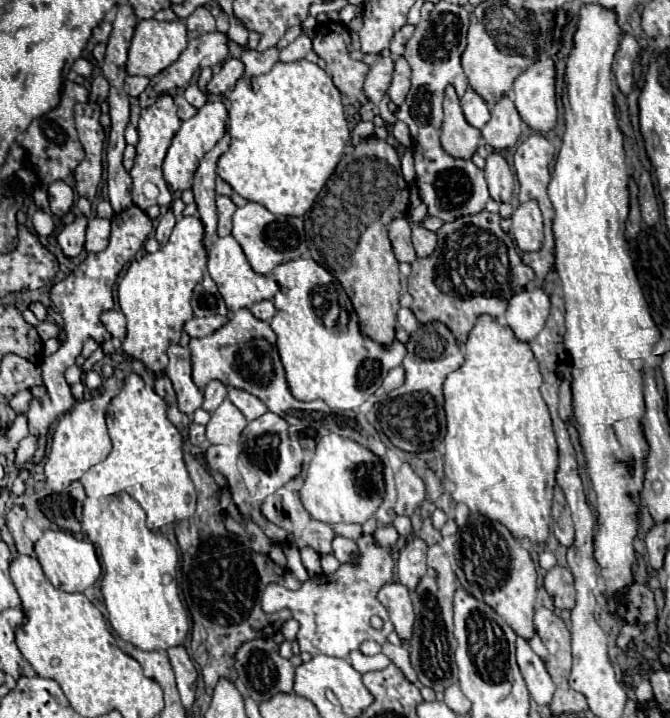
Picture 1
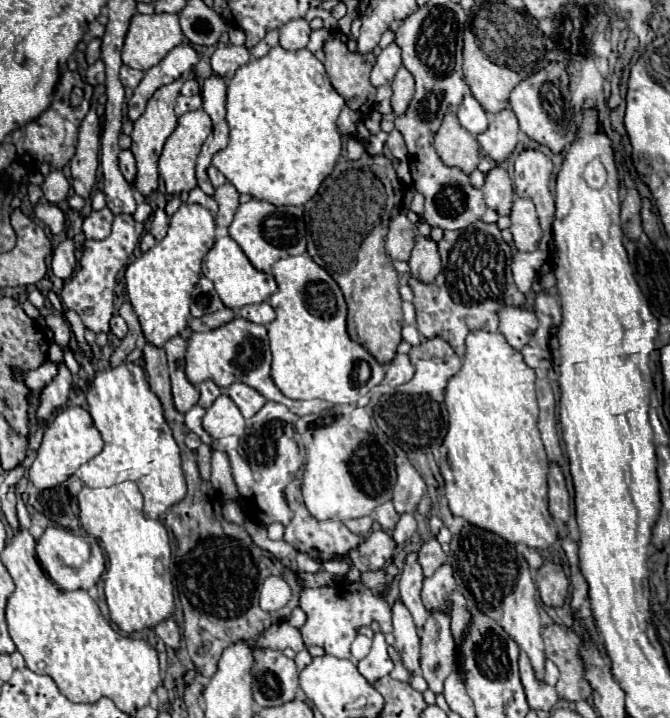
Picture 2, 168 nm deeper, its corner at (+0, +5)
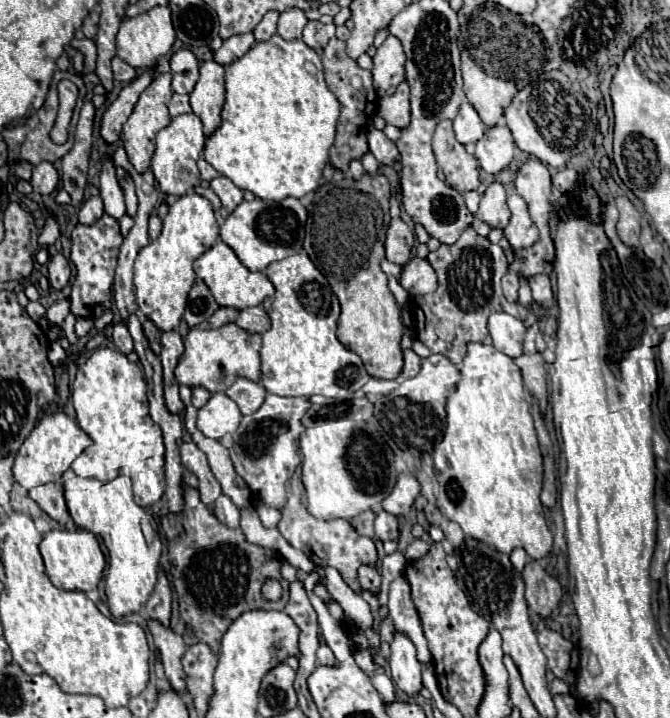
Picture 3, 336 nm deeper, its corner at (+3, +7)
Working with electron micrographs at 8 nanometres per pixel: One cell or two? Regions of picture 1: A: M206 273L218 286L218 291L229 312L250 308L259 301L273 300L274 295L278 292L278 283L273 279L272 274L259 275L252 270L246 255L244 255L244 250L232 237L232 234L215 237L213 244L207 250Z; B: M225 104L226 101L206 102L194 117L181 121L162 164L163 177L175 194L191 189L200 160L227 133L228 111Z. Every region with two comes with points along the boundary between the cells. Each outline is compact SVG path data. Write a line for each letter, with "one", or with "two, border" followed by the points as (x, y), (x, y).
A: one
B: one

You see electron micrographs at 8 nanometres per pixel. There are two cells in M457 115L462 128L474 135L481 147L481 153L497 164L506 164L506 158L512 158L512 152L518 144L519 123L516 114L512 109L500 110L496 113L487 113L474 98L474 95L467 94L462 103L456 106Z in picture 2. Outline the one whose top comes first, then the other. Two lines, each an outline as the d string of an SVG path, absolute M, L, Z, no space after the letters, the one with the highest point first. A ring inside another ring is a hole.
M474 95L464 96L462 103L457 105L456 109L461 127L468 130L474 137L480 135L488 127L487 112Z
M512 109L487 113L488 127L476 139L481 153L497 164L506 164L506 158L512 158L512 152L518 144L519 123Z

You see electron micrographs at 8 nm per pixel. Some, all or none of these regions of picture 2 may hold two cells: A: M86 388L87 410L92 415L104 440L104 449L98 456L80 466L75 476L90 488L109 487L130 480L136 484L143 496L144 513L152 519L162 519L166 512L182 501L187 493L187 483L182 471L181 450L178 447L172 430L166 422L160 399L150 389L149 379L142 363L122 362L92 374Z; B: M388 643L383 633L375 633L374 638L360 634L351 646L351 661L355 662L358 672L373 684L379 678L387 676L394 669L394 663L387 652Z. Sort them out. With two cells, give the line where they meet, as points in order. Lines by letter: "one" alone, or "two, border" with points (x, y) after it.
A: one
B: two, border (373, 639), (369, 651), (364, 657), (355, 662)

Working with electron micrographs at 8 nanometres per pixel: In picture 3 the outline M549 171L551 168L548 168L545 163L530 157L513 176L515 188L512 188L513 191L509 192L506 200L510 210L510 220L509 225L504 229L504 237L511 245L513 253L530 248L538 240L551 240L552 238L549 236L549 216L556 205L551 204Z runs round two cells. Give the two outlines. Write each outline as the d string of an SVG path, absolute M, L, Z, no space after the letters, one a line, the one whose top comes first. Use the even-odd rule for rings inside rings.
M532 158L523 164L513 178L515 179L516 192L525 200L531 220L537 226L539 240L551 240L549 236L549 216L551 210L556 207L551 204L552 194L549 192L549 171L551 168Z
M509 192L506 201L510 210L510 220L509 225L504 229L504 237L511 245L513 253L517 253L536 244L540 233L531 220L527 203L519 194Z

